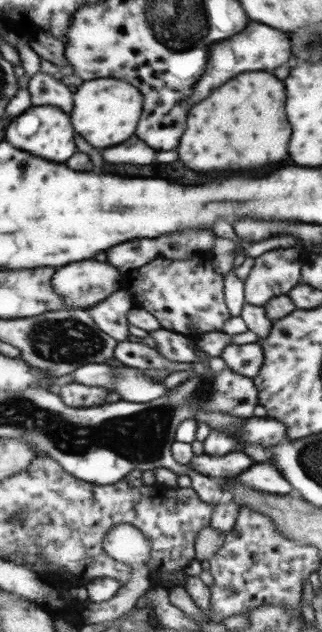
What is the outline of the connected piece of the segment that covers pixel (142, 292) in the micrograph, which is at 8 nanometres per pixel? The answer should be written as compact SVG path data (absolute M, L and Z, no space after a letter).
M192 257L182 260L158 258L146 266L129 271L128 286L123 286L132 295L134 307L153 314L161 329L188 337L188 334L221 331L230 312L224 304L222 276L216 274L210 260Z

